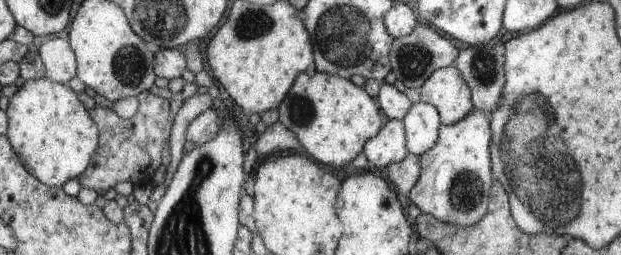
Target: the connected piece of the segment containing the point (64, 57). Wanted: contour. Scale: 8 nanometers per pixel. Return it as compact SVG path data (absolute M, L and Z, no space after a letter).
M51 38L39 46L37 53L45 64L49 80L65 84L76 76L76 56L67 39Z

